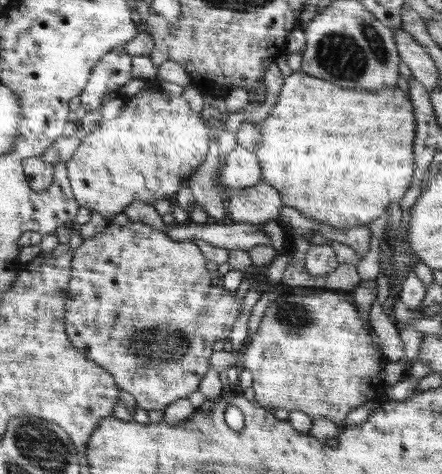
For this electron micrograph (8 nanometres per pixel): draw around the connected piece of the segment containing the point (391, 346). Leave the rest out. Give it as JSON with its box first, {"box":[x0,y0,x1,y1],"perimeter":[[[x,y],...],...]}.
{"box":[369,299,406,362],"perimeter":[[[374,299],[369,315],[370,324],[376,331],[378,345],[388,362],[406,360],[404,342],[400,339],[399,325],[384,313],[382,305]]]}

